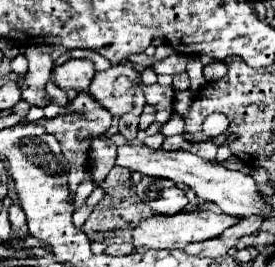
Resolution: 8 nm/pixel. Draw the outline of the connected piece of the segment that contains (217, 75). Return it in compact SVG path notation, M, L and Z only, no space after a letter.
M214 61L203 68L203 75L207 82L221 79L227 73L227 65L223 61Z

